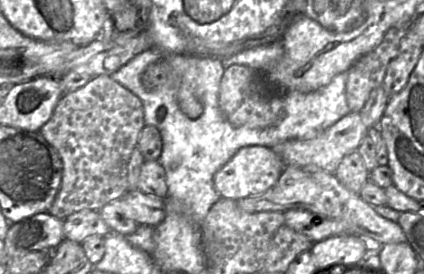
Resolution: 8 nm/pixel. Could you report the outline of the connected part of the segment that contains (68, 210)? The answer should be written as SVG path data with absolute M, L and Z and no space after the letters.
M111 76L92 77L85 86L64 93L51 118L39 130L41 136L57 150L63 164L61 186L47 213L63 220L84 209L99 211L107 203L122 198L129 186L128 162L144 126L141 100Z

